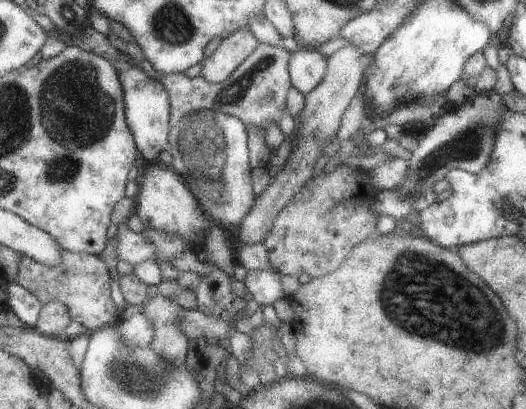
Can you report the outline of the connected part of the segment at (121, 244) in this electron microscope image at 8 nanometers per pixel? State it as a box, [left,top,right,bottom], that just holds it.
[115,223,156,265]

